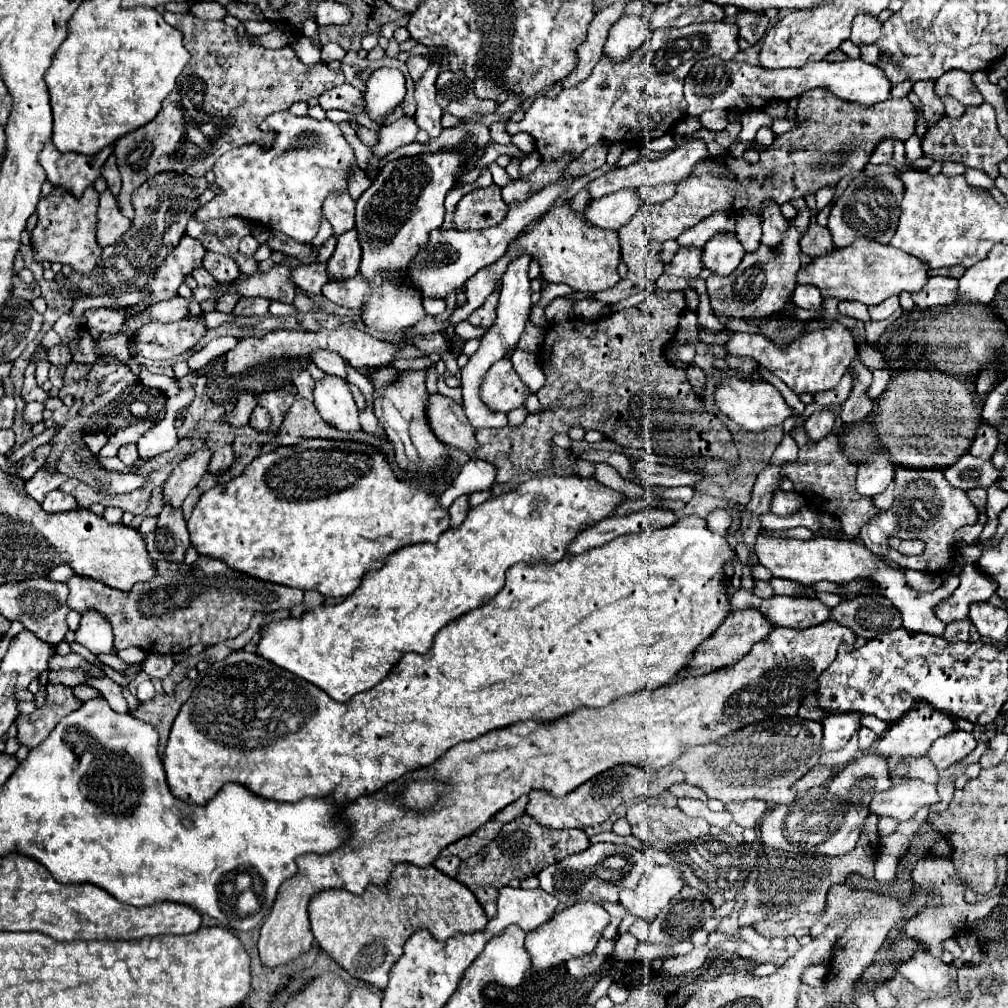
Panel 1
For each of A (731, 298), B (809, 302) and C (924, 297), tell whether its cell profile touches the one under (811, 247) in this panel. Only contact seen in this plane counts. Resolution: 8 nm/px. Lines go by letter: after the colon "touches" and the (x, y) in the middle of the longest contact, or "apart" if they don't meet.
A: touches (798, 243)
B: apart
C: apart

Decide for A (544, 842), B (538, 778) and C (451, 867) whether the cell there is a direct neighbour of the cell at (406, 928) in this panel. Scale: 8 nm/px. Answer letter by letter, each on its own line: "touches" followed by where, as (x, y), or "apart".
A: touches (475, 897)
B: touches (355, 893)
C: touches (442, 872)

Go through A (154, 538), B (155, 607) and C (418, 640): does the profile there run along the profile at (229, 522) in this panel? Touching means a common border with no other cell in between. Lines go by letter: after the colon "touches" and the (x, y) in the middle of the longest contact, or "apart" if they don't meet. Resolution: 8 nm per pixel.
A: touches (188, 533)
B: touches (261, 579)
C: touches (391, 554)

